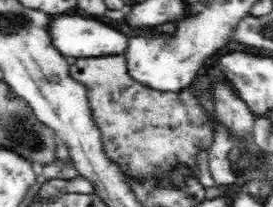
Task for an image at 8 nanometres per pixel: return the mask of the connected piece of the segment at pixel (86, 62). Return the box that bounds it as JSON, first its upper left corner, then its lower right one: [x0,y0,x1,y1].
[71,51,221,190]

